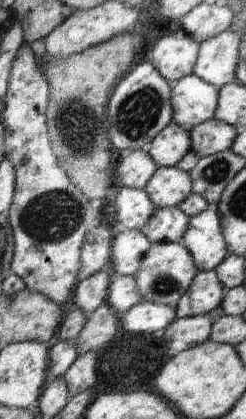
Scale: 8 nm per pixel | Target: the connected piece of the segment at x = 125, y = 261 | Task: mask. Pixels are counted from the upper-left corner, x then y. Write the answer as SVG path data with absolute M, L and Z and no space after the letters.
M139 230L115 231L111 246L109 268L114 275L133 275L139 268L151 242Z

